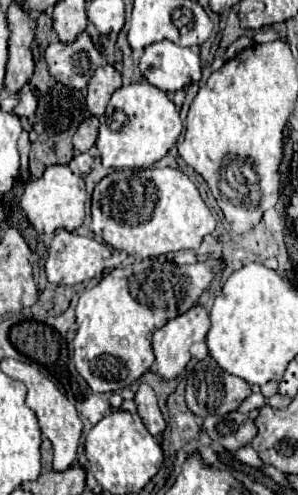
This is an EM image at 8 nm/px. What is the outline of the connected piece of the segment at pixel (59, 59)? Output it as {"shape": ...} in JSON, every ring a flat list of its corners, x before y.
{"shape":[[81,33,73,43,51,43,45,51,45,61,51,77,73,89,85,89,93,71,105,65,87,33]]}

